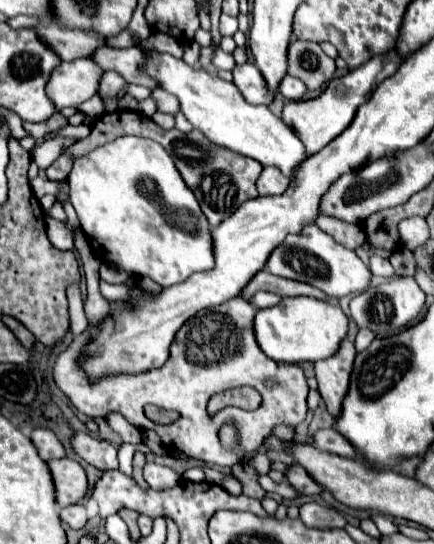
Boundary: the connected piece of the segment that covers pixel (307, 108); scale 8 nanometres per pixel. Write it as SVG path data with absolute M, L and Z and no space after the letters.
M389 50L385 54L371 58L369 62L365 62L365 66L351 70L347 76L331 80L321 96L317 96L313 100L287 102L281 118L283 118L283 122L287 122L287 126L291 126L291 130L295 130L295 134L299 134L299 140L303 142L307 156L319 152L323 146L327 146L327 142L331 142L331 138L339 136L351 124L351 118L355 116L359 104L367 102L367 98L371 96L375 86L379 86L379 82L383 82L385 78L395 74L395 70L399 68L401 62L403 62L403 58L399 58L399 54L395 50Z

